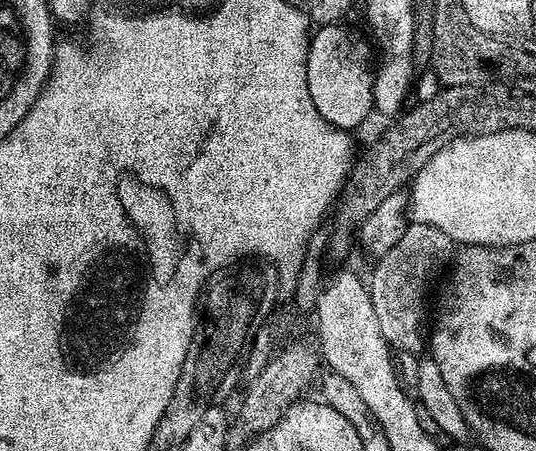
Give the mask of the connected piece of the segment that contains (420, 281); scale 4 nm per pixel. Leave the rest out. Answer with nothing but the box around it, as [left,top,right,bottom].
[369,223,455,353]

